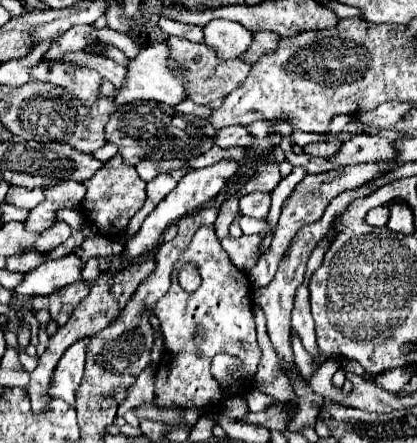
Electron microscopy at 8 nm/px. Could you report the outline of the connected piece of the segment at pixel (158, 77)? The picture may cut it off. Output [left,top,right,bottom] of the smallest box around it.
[114,43,186,105]

